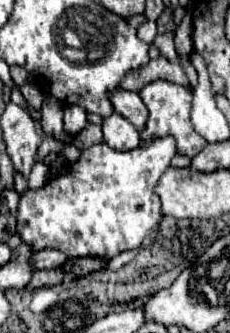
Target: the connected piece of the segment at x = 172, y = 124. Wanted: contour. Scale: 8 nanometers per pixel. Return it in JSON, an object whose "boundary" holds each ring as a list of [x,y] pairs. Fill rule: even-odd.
{"boundary":[[[153,80],[151,84],[147,84],[147,88],[139,90],[139,96],[149,110],[147,124],[139,132],[139,138],[141,138],[139,146],[145,148],[147,144],[151,144],[151,140],[157,140],[157,138],[163,138],[163,136],[173,136],[175,142],[177,142],[177,154],[195,156],[197,152],[203,150],[207,140],[203,140],[203,136],[199,136],[193,130],[193,124],[189,120],[189,116],[191,116],[191,92],[187,88],[171,84],[167,80]]]}

